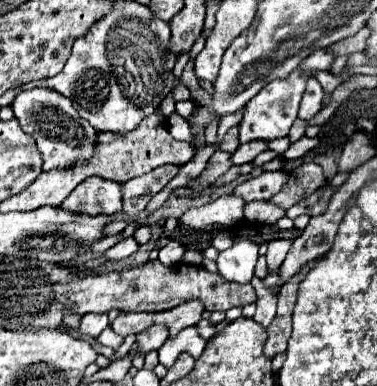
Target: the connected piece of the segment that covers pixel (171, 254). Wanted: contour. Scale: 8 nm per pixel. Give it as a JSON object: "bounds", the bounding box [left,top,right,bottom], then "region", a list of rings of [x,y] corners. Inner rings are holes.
{"bounds":[158,240,178,266],"region":[[[170,240],[164,248],[160,248],[158,260],[160,260],[164,266],[176,264],[176,262],[178,262],[178,240]]]}

